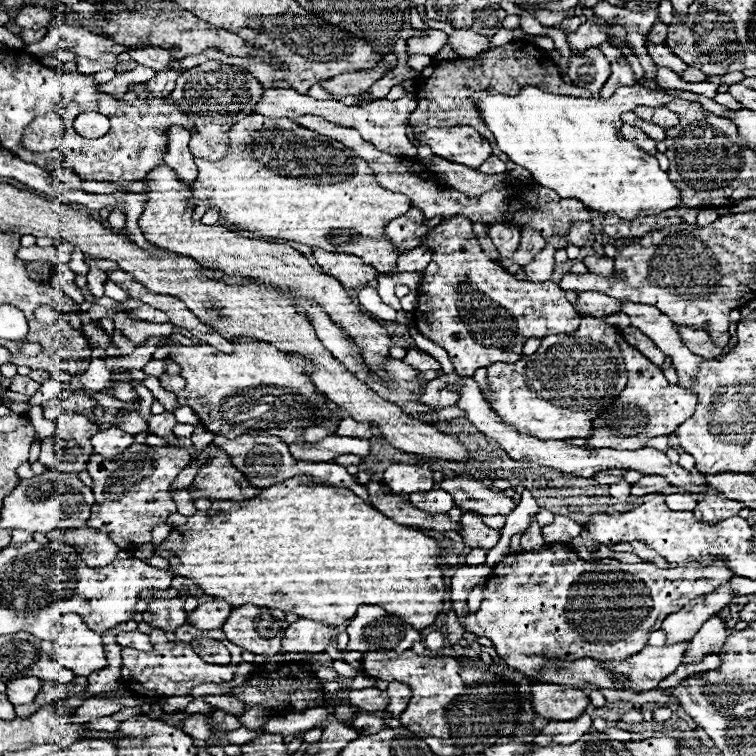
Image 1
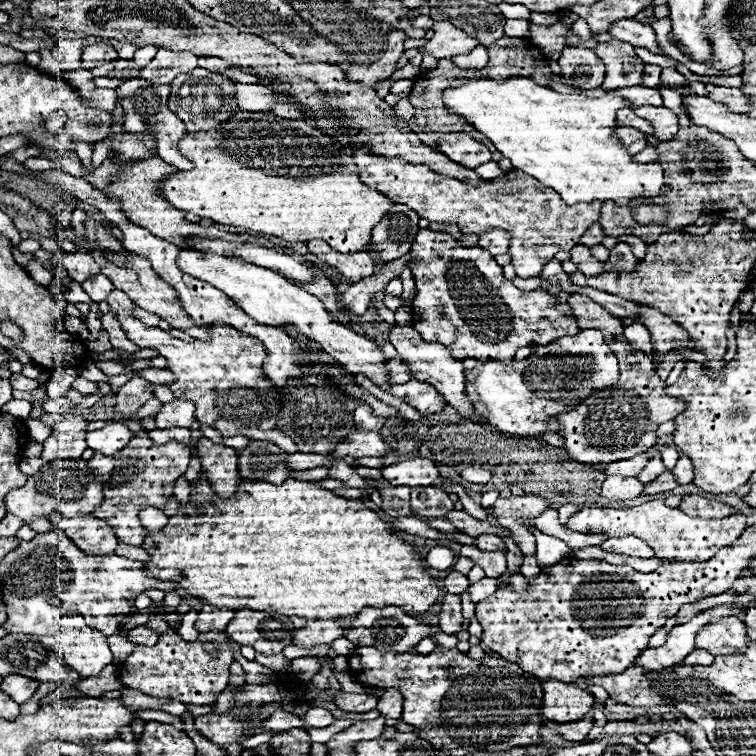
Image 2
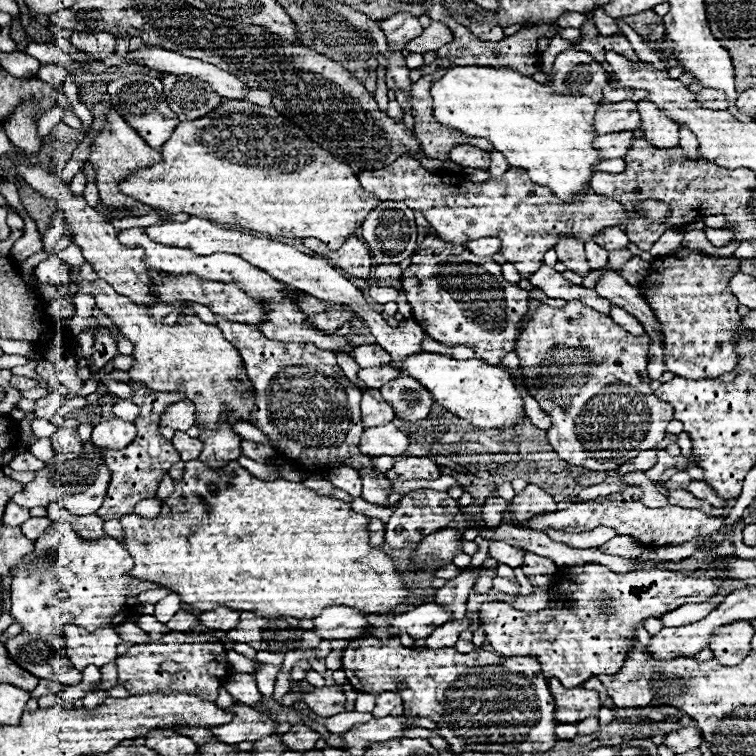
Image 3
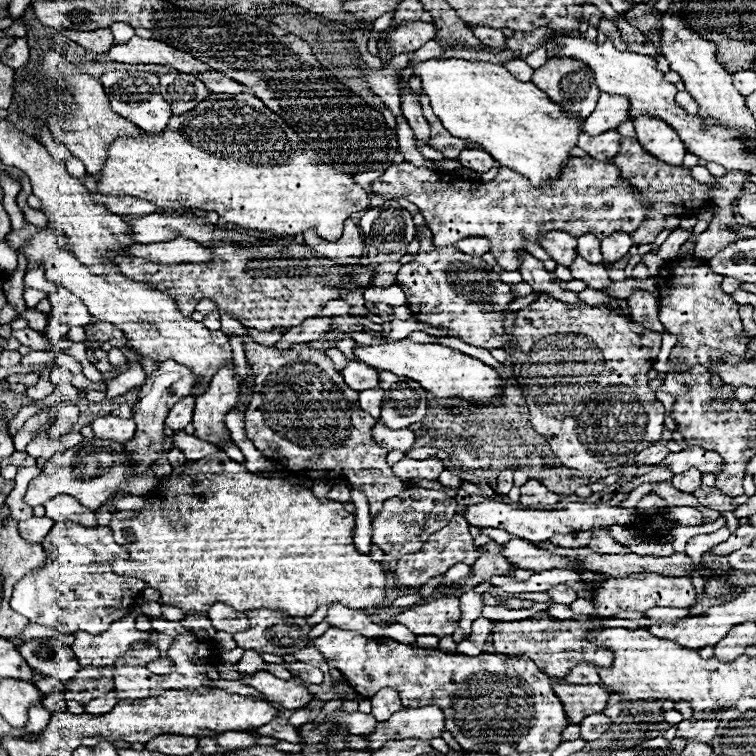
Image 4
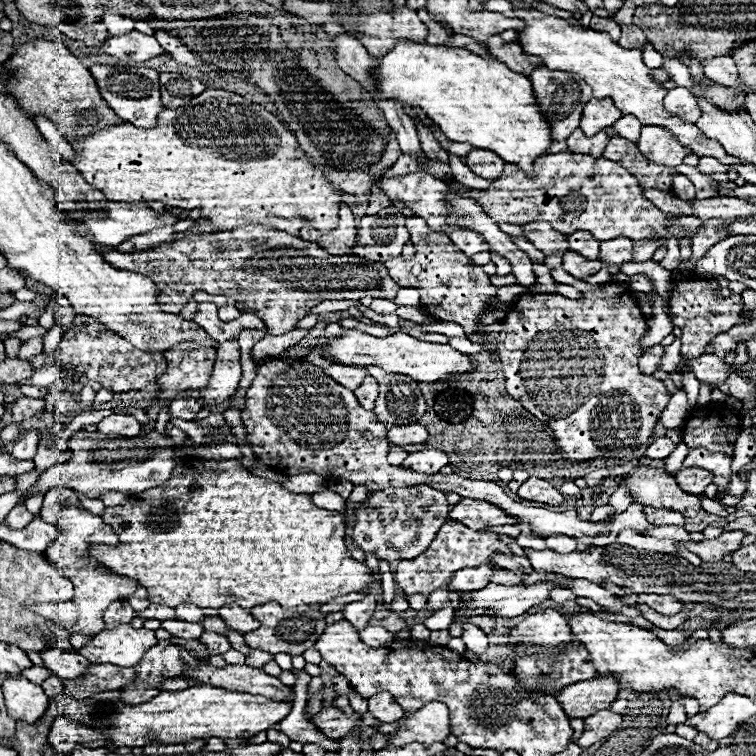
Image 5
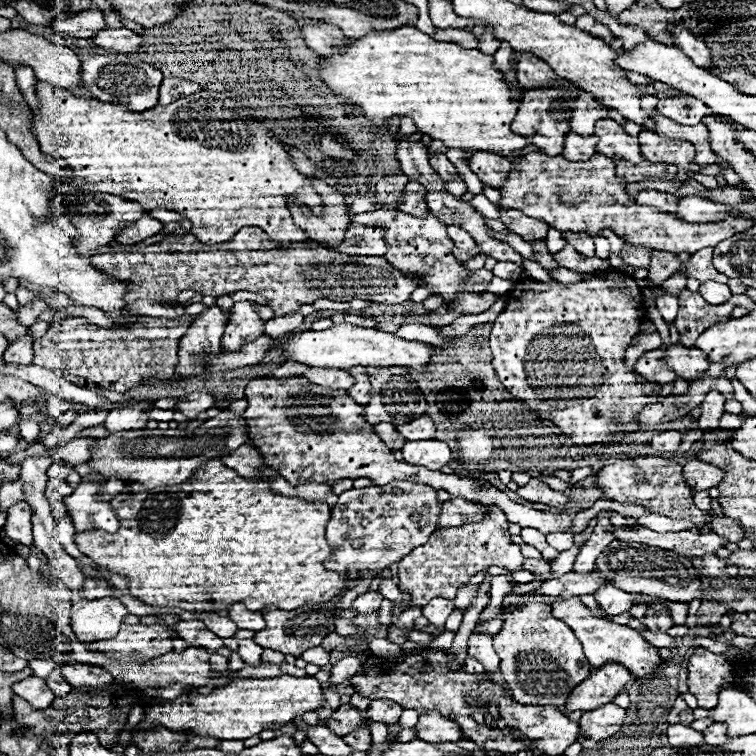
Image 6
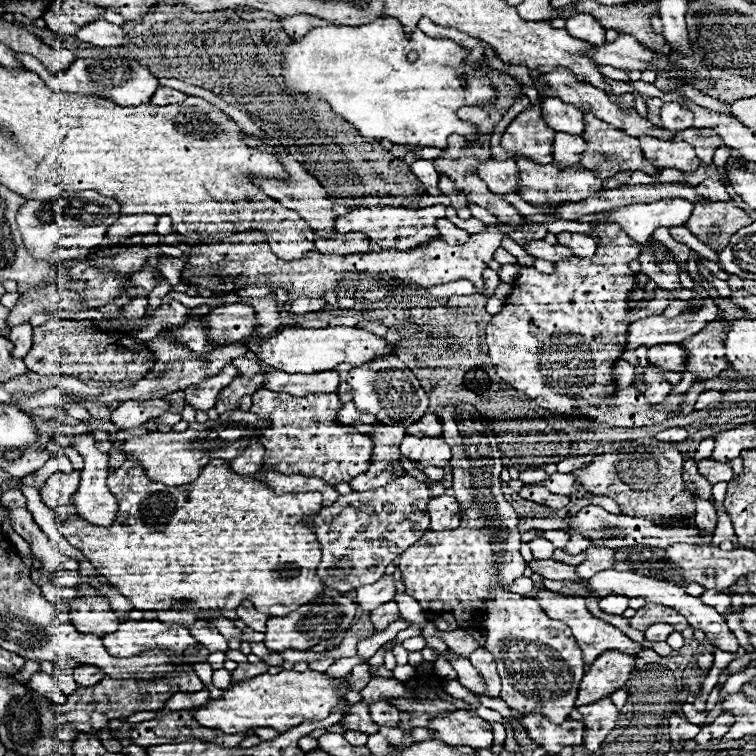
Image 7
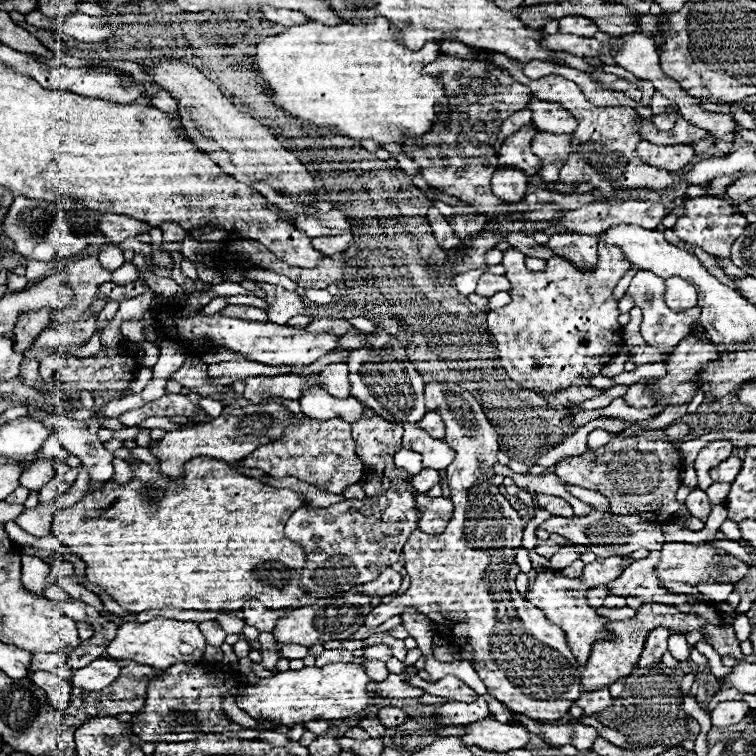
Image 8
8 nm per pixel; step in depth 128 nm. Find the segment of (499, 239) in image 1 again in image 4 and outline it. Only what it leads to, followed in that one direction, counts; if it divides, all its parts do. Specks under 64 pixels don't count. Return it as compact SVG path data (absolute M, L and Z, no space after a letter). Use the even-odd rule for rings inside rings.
M470 236L470 238L464 238L456 244L458 250L466 252L466 254L472 254L472 256L484 256L490 252L490 240L488 238L480 238L480 236Z

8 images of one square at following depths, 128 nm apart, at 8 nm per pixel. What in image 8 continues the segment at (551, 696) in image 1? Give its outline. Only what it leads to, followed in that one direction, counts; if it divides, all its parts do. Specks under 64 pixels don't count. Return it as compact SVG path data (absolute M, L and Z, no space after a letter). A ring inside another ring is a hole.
M690 596L690 604L692 604L692 614L682 614L674 606L650 602L650 604L644 604L636 612L634 618L610 622L608 630L614 634L614 640L600 640L600 642L594 644L590 660L586 662L586 666L582 670L582 688L588 688L588 692L592 692L592 688L604 688L604 686L610 686L616 680L628 676L632 672L632 668L636 666L638 658L640 658L640 652L642 652L642 646L644 646L644 640L646 640L648 632L658 628L658 626L664 626L664 628L676 630L680 634L686 634L686 632L692 632L692 630L700 630L702 622L716 624L716 622L722 620L722 616L718 614L718 610L714 606L710 606L706 602L698 602L692 596Z

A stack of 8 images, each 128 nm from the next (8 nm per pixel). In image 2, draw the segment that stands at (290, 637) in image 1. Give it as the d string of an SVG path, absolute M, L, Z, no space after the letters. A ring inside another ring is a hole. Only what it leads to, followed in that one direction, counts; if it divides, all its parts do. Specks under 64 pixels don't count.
M352 618L330 620L308 620L304 628L293 632L293 644L310 649L314 646L329 645L333 640L344 637L351 626Z

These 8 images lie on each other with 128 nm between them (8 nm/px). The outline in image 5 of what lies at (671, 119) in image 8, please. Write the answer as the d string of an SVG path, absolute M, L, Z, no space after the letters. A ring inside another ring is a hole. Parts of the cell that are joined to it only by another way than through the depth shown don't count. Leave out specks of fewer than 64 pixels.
M676 86L676 88L668 90L668 94L664 98L664 106L670 114L680 116L682 120L688 120L688 122L696 122L700 118L698 102L688 88Z

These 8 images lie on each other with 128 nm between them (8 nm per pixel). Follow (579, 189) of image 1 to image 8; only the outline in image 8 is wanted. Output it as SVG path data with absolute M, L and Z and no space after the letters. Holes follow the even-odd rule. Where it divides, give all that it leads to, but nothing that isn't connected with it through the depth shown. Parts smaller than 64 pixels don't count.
M382 16L372 18L368 24L338 24L338 26L326 26L320 22L308 22L308 24L300 24L300 26L292 26L286 32L278 34L278 36L270 36L264 42L258 44L258 56L254 58L254 66L258 68L258 72L262 74L262 78L268 82L268 86L272 88L272 94L276 96L276 106L284 112L288 112L290 116L298 118L298 120L306 120L314 126L326 128L326 126L334 126L342 136L350 136L356 140L376 140L376 142L400 142L406 140L408 136L424 136L424 132L428 132L428 128L432 128L432 120L444 120L444 112L448 112L448 98L444 94L444 84L440 84L438 76L430 76L430 74L422 74L422 68L426 64L430 64L432 60L436 60L436 56L440 56L440 48L438 42L430 40L426 42L420 50L412 52L408 50L402 42L400 42L400 32L394 24L390 24L388 20L384 20ZM440 106L440 112L436 112L434 108Z

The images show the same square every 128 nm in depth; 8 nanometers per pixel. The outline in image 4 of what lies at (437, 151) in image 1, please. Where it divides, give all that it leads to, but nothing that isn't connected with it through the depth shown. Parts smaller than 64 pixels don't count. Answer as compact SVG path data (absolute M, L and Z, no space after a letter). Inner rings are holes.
M466 148L464 152L460 152L458 162L460 162L464 168L476 170L476 172L488 172L490 168L498 166L496 160L494 160L492 156L488 156L488 152L484 152L484 150L474 150L474 148Z

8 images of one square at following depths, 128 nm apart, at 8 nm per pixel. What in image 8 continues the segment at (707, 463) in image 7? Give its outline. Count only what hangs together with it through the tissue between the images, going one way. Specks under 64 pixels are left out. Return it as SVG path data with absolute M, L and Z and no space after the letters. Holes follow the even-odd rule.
M730 456L720 466L712 468L710 476L714 482L732 482L738 476L738 472L740 472L740 460L738 456Z

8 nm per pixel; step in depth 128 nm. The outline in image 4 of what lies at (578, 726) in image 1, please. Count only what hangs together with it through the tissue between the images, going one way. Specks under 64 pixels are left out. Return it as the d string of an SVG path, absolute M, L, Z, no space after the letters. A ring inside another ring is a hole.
M590 714L580 722L580 734L584 740L598 740L600 734L604 734L608 730L612 722L604 716L604 714Z

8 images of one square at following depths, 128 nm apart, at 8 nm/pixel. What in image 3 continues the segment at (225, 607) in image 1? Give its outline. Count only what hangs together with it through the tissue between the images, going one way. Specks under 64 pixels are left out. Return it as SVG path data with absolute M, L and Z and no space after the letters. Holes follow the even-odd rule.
M216 608L212 612L202 612L200 622L208 630L224 630L224 632L228 632L228 630L236 628L238 612L232 612L228 608Z

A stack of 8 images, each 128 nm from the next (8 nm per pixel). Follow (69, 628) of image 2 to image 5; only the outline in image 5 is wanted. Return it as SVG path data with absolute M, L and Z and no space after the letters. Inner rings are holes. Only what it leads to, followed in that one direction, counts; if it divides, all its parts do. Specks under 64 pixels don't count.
M120 624L114 630L102 630L92 636L90 644L84 644L78 652L88 658L90 664L114 664L114 666L136 666L142 654L158 644L154 630L132 628L130 624Z

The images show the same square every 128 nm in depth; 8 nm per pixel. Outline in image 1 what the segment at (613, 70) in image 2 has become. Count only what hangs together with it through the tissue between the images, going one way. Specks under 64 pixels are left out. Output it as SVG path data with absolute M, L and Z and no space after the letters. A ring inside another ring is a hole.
M622 56L620 62L614 62L614 64L612 64L612 74L610 74L608 82L602 86L598 98L608 98L608 96L612 96L612 92L614 92L620 84L636 84L634 74L632 74L632 70L630 70L630 64L628 64L626 56Z

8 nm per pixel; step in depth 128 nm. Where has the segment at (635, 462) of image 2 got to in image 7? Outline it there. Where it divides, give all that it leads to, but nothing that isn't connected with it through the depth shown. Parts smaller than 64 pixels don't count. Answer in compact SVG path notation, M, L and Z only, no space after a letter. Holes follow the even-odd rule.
M668 428L658 432L654 438L660 442L684 442L688 438L688 432L684 428Z

